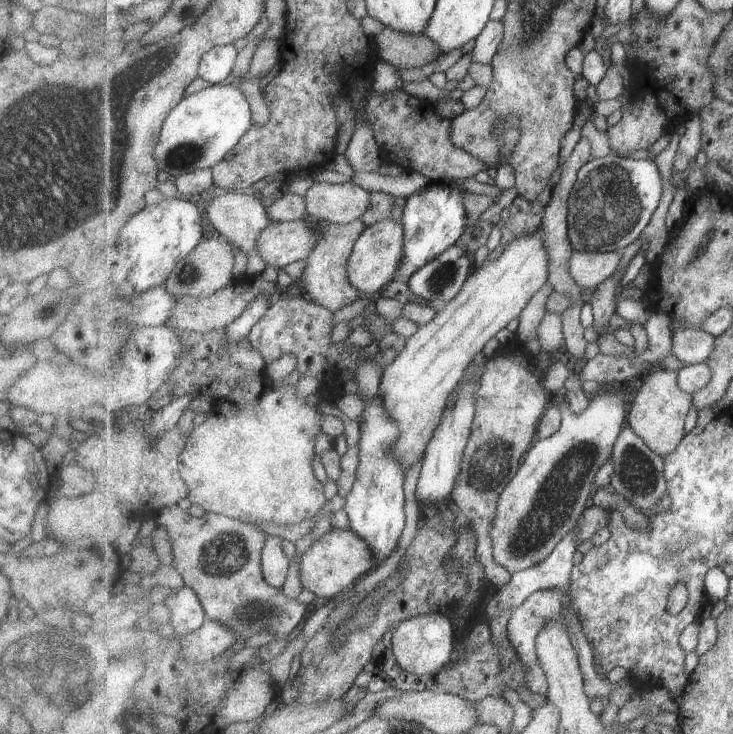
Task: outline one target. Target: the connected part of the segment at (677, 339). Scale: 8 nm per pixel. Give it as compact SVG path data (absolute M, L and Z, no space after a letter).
M681 329L675 332L671 352L684 365L709 362L717 348L717 337L699 329Z

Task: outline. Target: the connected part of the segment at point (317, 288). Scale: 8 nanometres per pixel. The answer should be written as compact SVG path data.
M362 219L354 220L349 224L317 222L319 228L323 228L323 240L319 240L315 252L306 260L306 269L299 278L304 295L311 298L317 304L335 312L344 306L355 302L359 296L359 289L351 284L347 262L351 258L354 246L367 230L367 224Z

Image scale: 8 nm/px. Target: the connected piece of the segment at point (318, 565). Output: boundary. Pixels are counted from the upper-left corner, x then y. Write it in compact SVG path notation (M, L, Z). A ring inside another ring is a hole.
M334 529L314 542L313 546L301 558L301 582L304 588L315 595L335 599L343 594L343 590L351 590L355 580L377 566L375 552L366 540L359 538L349 529Z

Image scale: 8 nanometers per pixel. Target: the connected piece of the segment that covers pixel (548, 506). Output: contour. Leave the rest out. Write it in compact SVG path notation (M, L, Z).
M622 384L612 388L592 396L585 412L571 412L566 398L557 399L555 405L562 419L560 431L531 447L518 475L499 497L491 538L497 564L511 574L541 564L578 526L587 510L587 502L596 491L595 476L612 458L615 443L627 425L627 401L632 394Z

